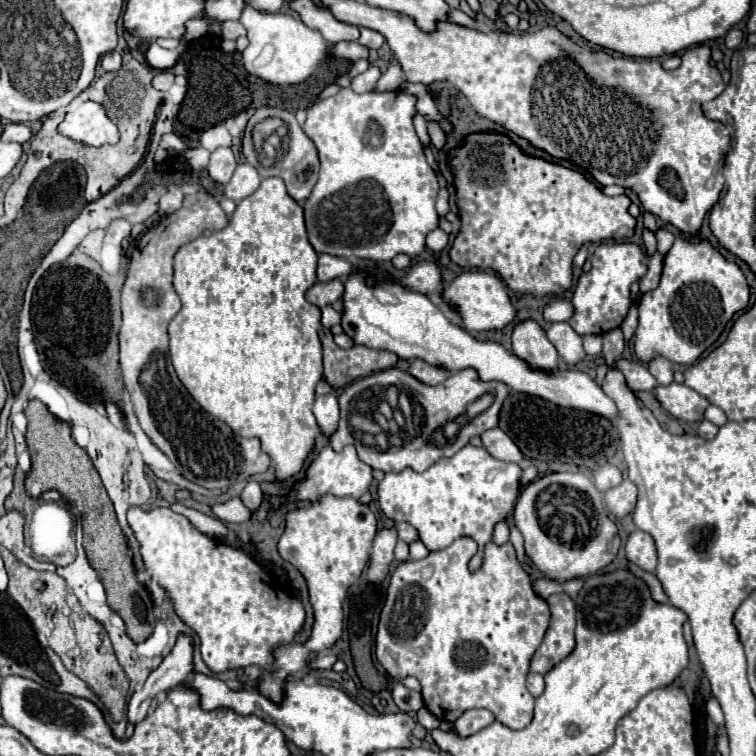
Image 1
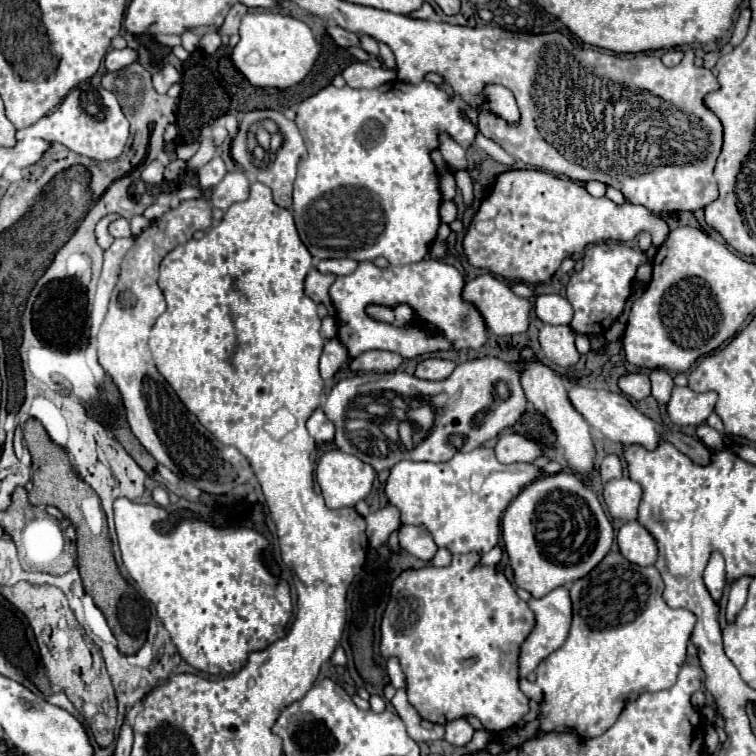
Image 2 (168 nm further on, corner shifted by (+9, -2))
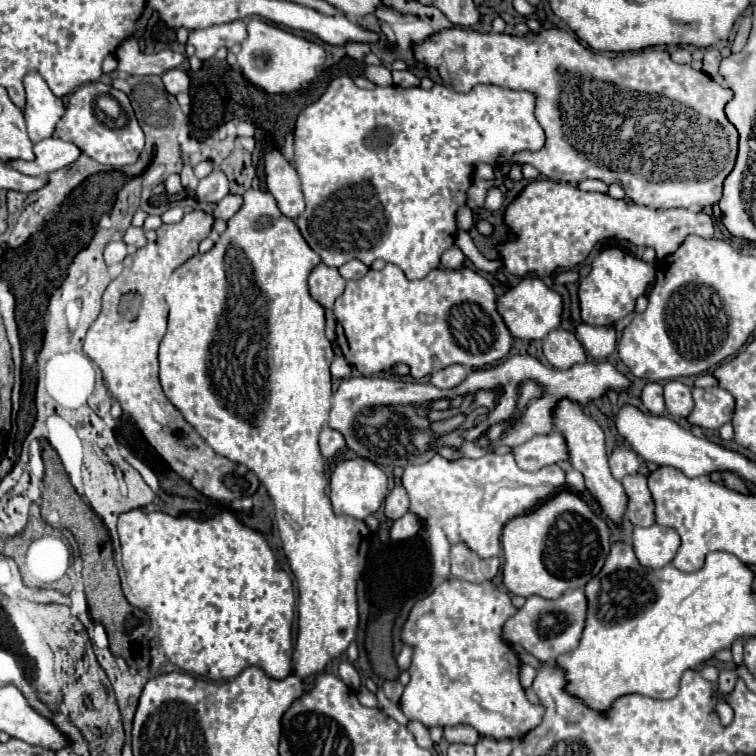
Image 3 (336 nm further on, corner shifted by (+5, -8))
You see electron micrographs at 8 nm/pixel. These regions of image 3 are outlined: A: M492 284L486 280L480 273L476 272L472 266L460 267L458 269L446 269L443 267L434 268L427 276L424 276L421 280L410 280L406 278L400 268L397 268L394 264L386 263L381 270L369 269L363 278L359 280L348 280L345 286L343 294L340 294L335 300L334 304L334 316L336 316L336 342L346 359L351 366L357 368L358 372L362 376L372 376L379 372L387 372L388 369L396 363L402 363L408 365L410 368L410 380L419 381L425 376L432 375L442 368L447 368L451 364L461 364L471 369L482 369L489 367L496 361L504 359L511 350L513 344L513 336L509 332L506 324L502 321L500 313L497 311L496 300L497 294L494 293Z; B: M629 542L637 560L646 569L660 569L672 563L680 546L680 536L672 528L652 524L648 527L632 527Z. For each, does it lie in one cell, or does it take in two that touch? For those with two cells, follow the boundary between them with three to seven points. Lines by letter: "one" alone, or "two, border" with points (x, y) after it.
A: one
B: one

